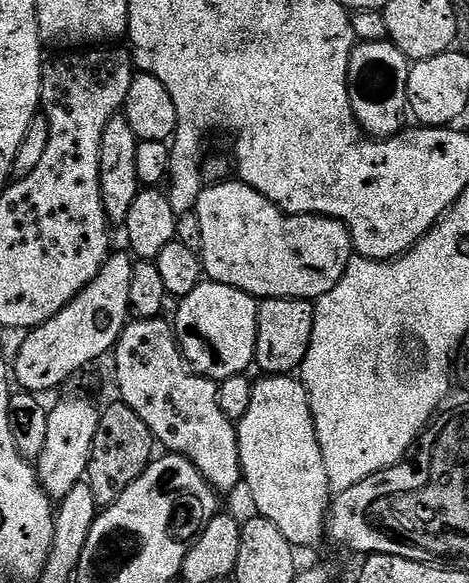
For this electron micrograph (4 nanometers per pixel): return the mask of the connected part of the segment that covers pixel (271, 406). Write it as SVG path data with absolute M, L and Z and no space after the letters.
M294 374L290 375L269 375L260 378L260 383L256 382L253 386L253 401L249 401L249 413L245 413L245 417L237 420L237 430L239 433L239 456L241 457L241 465L243 466L242 482L247 483L247 491L251 494L251 499L255 502L255 507L262 518L273 521L273 525L277 525L277 529L281 529L281 533L285 533L285 537L291 543L292 547L302 549L302 547L311 547L314 543L319 543L325 539L325 524L327 522L327 512L331 506L333 492L329 485L329 477L325 473L325 461L321 457L321 445L317 441L317 433L315 432L315 422L311 416L311 407L307 403L307 391L303 387L302 382Z

